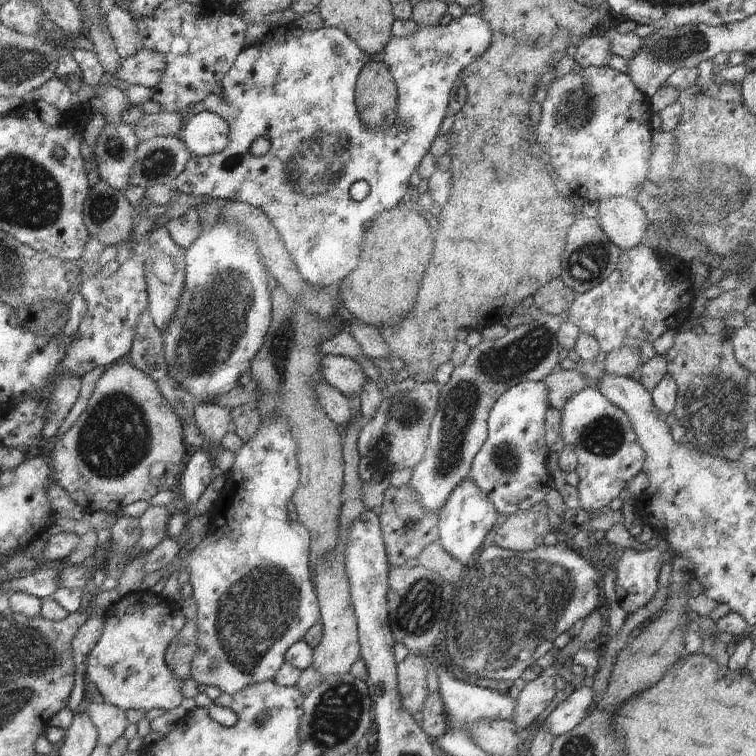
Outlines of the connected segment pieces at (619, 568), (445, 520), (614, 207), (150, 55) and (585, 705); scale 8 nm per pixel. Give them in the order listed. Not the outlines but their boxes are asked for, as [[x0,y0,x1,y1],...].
[[612,547,663,615],[438,475,499,566],[595,196,651,251],[113,48,167,88],[544,686,595,736]]

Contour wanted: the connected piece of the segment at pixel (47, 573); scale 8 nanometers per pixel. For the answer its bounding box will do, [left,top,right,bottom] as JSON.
[3,565,63,600]

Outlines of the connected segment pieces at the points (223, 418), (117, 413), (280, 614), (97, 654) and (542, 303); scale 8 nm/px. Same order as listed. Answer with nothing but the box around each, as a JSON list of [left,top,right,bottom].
[[195,403,232,442],[51,359,187,514],[182,412,321,694],[86,592,186,712],[533,278,574,316]]

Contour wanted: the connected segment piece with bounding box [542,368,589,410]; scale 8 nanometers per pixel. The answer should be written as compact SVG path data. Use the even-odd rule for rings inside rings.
M557 368L542 382L545 382L545 386L549 388L551 407L557 410L563 410L563 404L571 394L577 394L579 390L589 387L587 378L583 374L579 374L575 370L566 371L560 368Z

